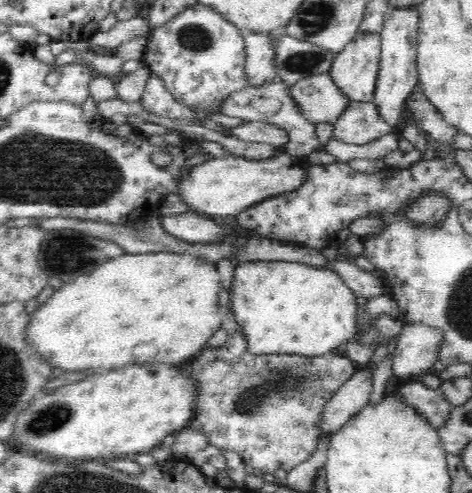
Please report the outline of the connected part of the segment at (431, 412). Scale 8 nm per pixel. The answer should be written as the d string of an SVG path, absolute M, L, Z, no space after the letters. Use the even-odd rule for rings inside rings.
M419 381L409 382L400 388L398 395L412 403L437 429L442 428L452 414L454 405L448 401L441 388L430 389Z

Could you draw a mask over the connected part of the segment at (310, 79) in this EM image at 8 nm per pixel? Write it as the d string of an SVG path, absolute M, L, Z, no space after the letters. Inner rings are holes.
M327 73L307 76L297 80L294 84L286 85L287 93L293 104L299 110L299 115L305 118L310 124L322 124L322 122L332 125L337 116L347 105L347 96L341 93L339 88L334 86L332 79Z

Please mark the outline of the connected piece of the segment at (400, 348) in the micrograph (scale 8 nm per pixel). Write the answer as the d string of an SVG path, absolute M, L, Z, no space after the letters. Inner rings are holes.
M425 323L404 324L394 348L389 350L392 377L409 378L431 372L437 361L440 341L441 332L425 326Z

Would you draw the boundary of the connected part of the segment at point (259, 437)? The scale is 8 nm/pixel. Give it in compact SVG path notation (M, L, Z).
M242 332L230 334L227 340L228 342L223 346L220 346L220 348L204 348L203 351L194 358L192 374L200 381L200 386L198 386L196 414L194 414L194 418L190 421L189 427L191 429L202 430L202 432L206 433L206 437L208 437L210 444L219 447L221 450L233 450L242 457L242 460L246 465L250 465L254 469L260 469L264 473L274 473L281 468L288 472L292 470L292 468L296 468L298 464L302 464L302 462L309 457L310 452L316 450L316 447L318 446L317 420L319 419L321 408L333 393L340 389L346 381L350 381L350 378L356 373L354 362L348 356L337 354L336 352L326 353L321 357L296 356L292 354L256 355L249 350L246 336L244 336Z

